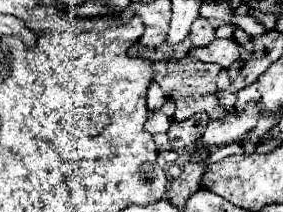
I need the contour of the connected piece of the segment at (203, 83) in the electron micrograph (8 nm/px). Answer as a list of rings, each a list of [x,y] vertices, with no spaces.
[[[183,58],[183,60],[171,60],[171,62],[153,62],[153,80],[163,88],[165,96],[175,104],[175,122],[185,122],[197,112],[207,112],[209,120],[221,120],[227,116],[225,106],[219,104],[215,92],[217,92],[217,74],[223,70],[223,66],[215,64],[203,64],[195,62],[195,58]]]

